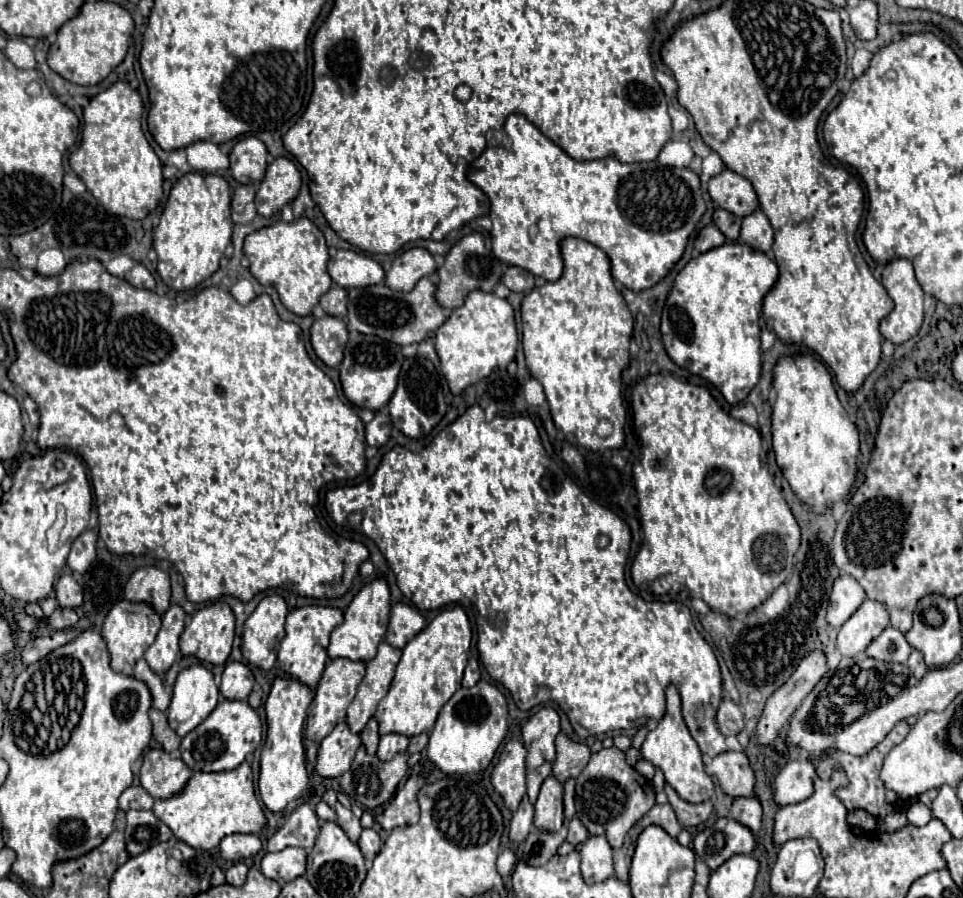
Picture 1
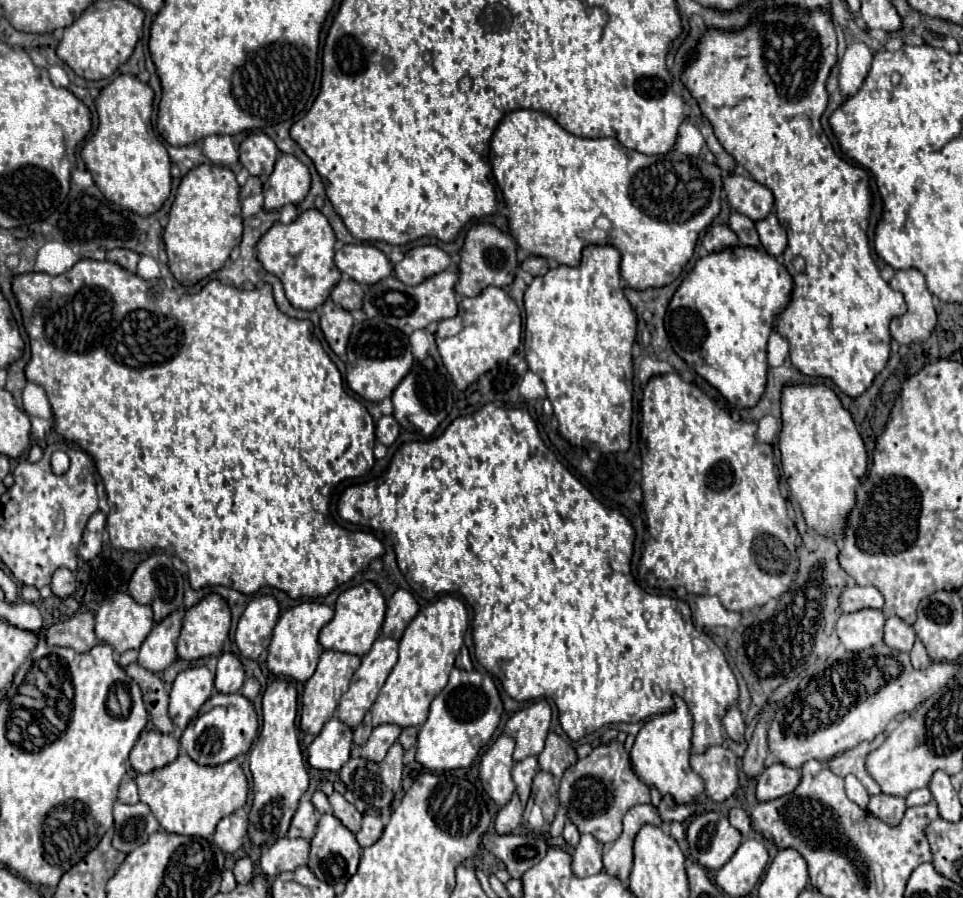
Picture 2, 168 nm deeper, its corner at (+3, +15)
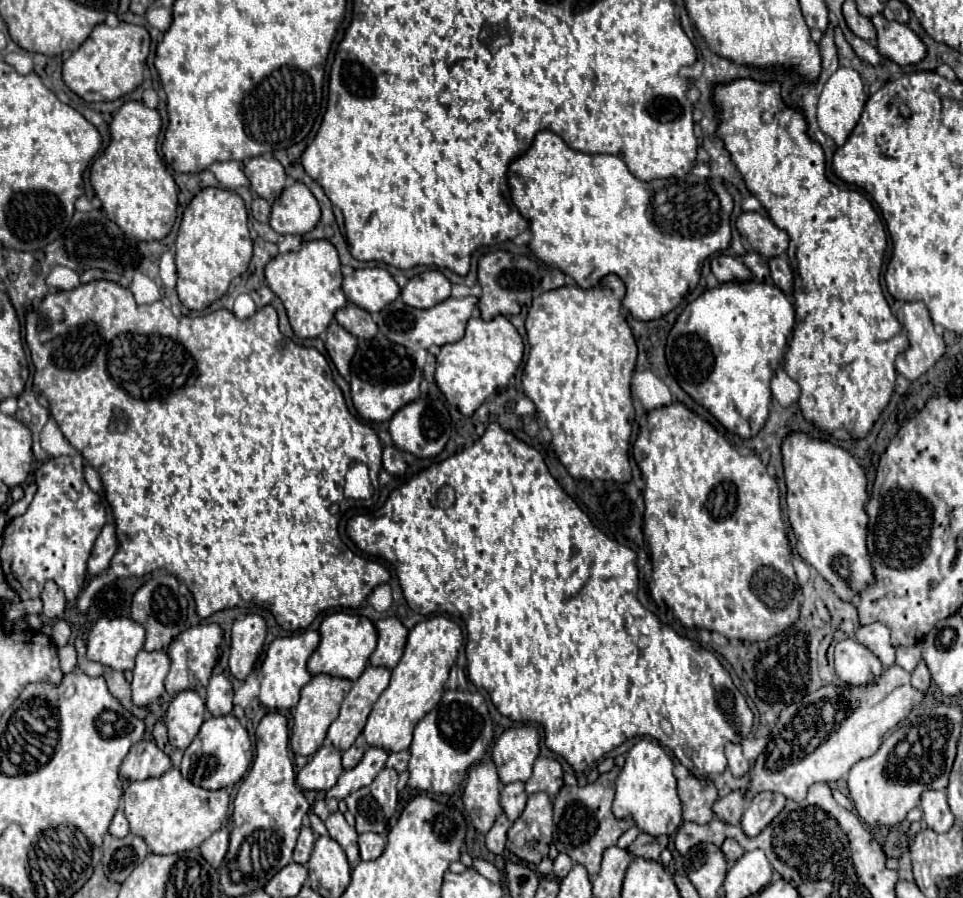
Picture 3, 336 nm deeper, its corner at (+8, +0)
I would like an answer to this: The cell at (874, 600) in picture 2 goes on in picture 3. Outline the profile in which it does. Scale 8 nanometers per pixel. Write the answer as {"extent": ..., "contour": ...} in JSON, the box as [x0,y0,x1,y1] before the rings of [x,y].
{"extent":[855,623,895,669],"contour":[[[871,623],[867,627],[861,627],[855,637],[861,645],[865,645],[881,661],[881,665],[885,669],[895,665],[895,647],[893,647],[893,643],[889,639],[889,631],[887,631],[887,627],[883,627],[883,623]]]}

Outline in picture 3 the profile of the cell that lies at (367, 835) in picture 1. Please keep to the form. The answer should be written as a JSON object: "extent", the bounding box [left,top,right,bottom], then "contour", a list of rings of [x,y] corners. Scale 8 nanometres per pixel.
{"extent":[359,833,385,861],"contour":[[[363,833],[359,835],[359,851],[361,851],[361,859],[363,861],[371,861],[377,859],[385,849],[385,839],[377,833]]]}

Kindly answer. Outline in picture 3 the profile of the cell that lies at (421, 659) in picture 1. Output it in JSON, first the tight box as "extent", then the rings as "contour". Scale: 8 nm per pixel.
{"extent":[363,615,463,753],"contour":[[[443,615],[427,617],[409,631],[405,653],[399,665],[391,671],[391,683],[381,693],[367,719],[363,735],[369,747],[381,747],[389,753],[409,749],[413,727],[443,697],[445,683],[449,679],[449,669],[457,659],[461,643],[463,643],[461,627]]]}

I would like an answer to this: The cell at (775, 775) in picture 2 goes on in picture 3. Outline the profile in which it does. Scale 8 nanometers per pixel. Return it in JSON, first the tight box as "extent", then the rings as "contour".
{"extent":[741,793,785,837],"contour":[[[759,793],[749,801],[749,807],[745,807],[741,829],[747,837],[757,837],[785,807],[783,795],[779,793]]]}

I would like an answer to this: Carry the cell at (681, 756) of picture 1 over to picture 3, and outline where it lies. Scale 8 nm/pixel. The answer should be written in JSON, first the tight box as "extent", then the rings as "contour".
{"extent":[613,739,681,835],"contour":[[[639,739],[627,753],[625,765],[617,777],[617,795],[613,801],[613,815],[617,819],[631,817],[635,825],[651,835],[673,835],[681,825],[681,801],[677,795],[677,781],[673,777],[671,755],[653,739]]]}

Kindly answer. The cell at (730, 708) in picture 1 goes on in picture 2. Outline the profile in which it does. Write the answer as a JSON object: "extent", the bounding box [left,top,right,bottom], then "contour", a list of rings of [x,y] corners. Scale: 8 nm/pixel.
{"extent":[722,706,744,742],"contour":[[[736,706],[726,710],[726,714],[722,718],[722,724],[724,724],[724,728],[726,728],[726,732],[732,740],[736,740],[736,742],[744,740],[744,720],[742,720],[742,714]]]}

